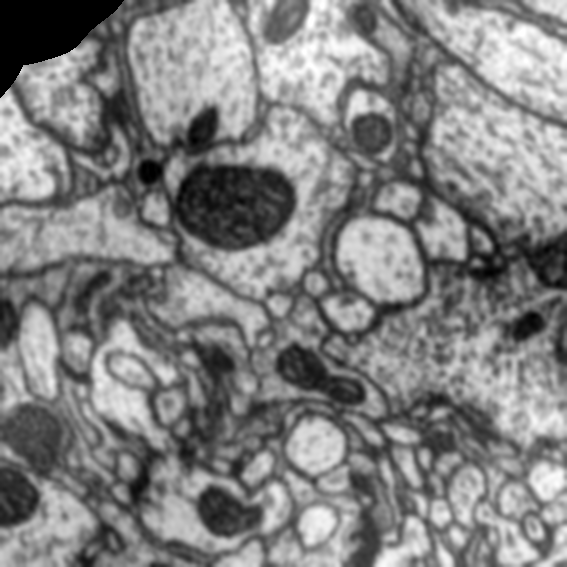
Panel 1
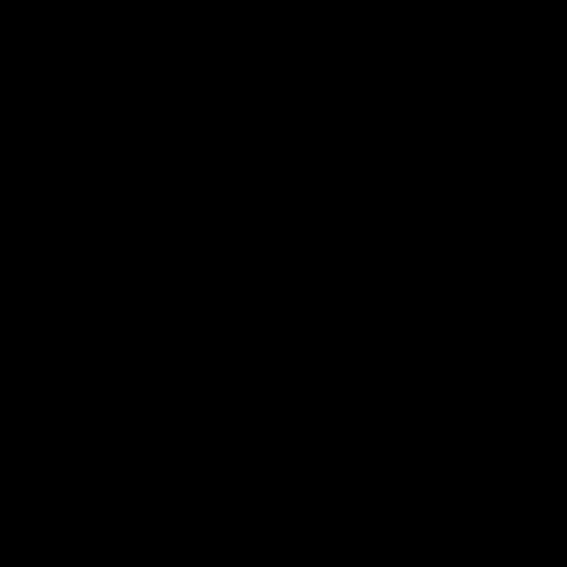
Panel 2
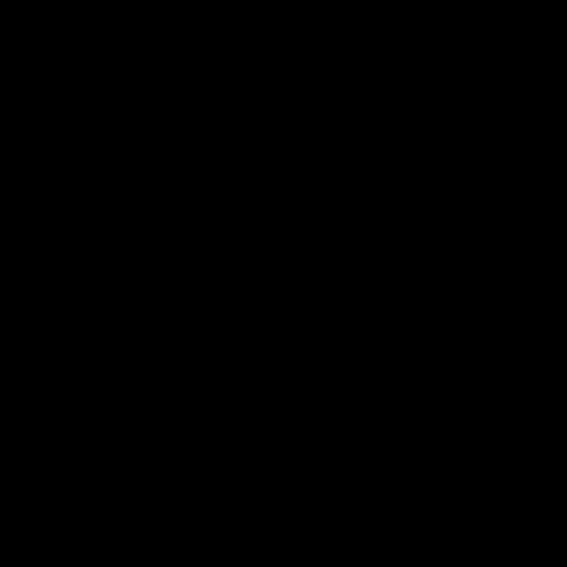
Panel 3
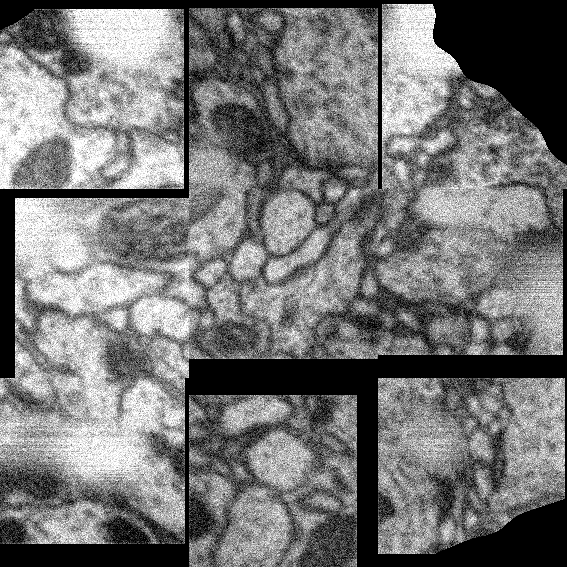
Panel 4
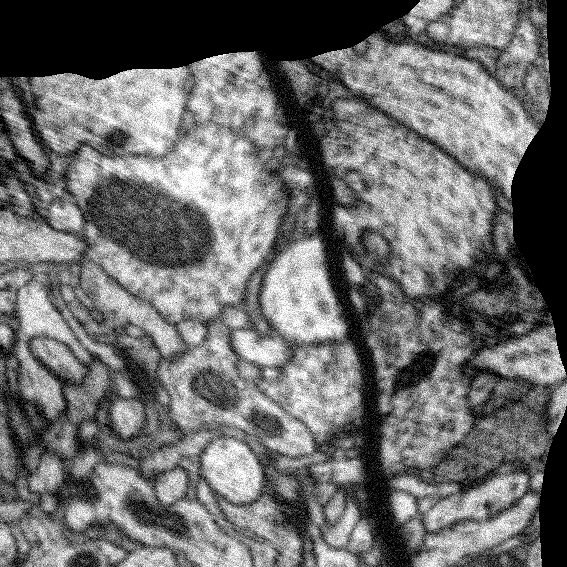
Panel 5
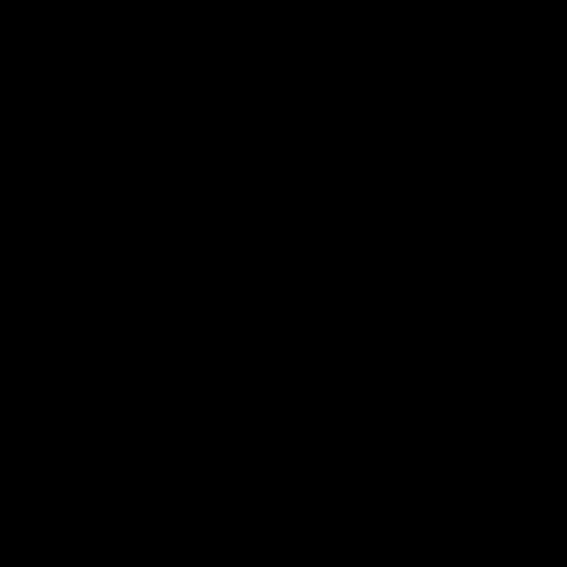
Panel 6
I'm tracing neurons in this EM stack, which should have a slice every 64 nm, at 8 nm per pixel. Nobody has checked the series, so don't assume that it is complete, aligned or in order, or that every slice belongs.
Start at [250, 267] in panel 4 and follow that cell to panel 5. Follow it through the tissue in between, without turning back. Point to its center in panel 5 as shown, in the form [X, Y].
[234, 317]

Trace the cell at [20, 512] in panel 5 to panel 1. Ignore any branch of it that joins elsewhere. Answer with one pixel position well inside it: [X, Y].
[27, 440]

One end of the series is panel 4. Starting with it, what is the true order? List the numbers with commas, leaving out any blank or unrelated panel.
4, 1, 5

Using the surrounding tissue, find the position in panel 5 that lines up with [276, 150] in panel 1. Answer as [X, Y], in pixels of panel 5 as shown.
[203, 185]

